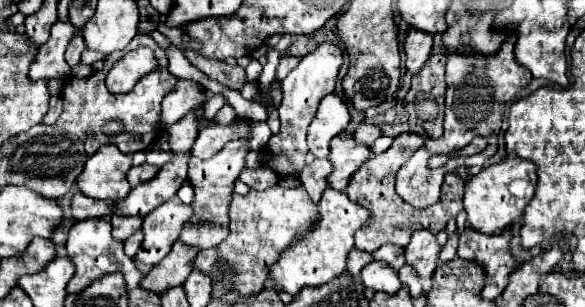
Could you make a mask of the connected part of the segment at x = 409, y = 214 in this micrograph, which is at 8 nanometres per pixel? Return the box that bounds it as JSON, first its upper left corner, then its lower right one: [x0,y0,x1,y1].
[346,133,464,253]

